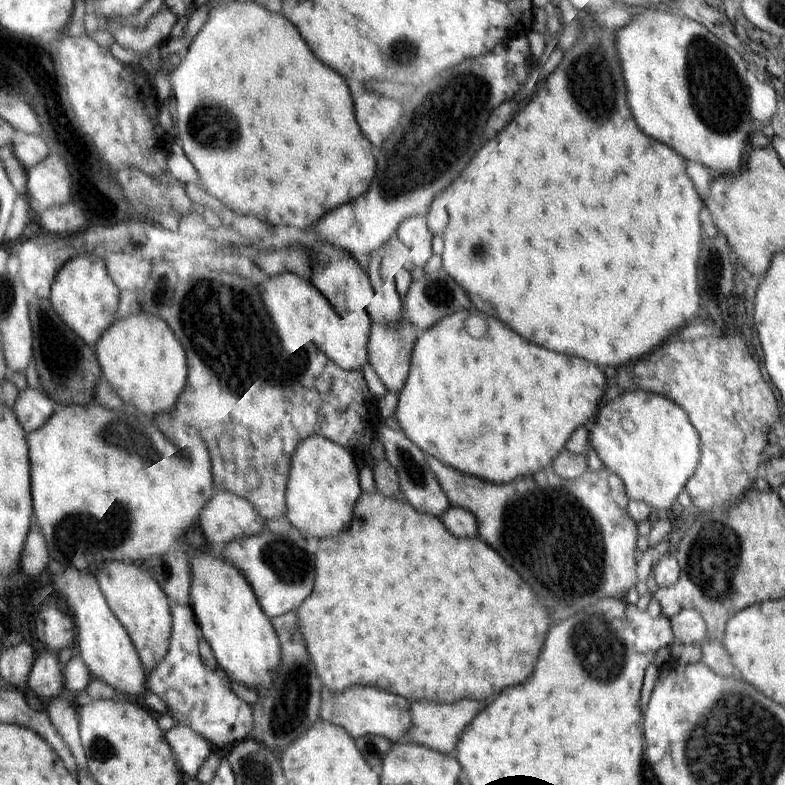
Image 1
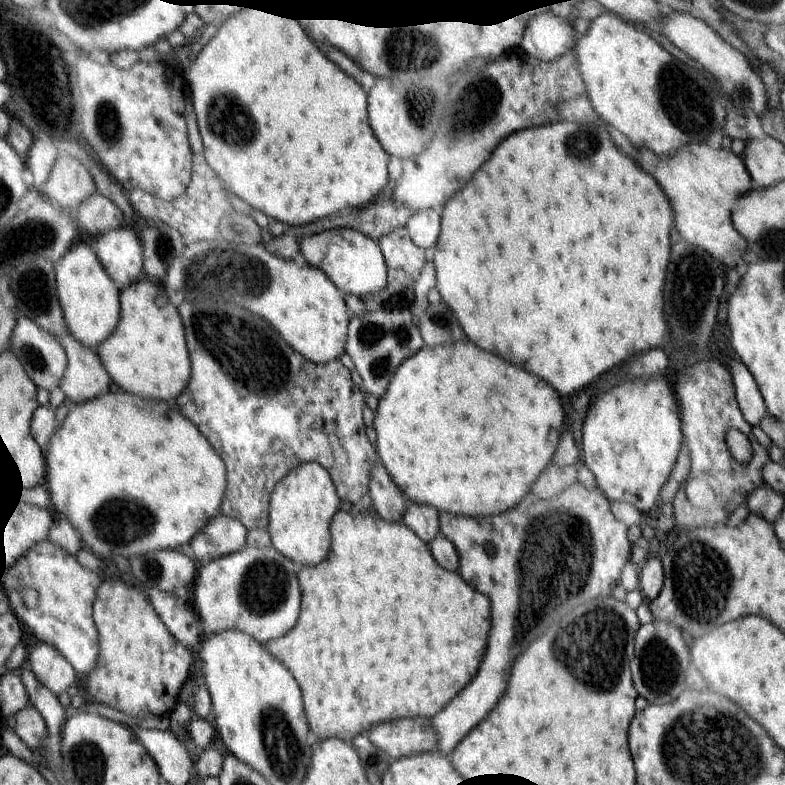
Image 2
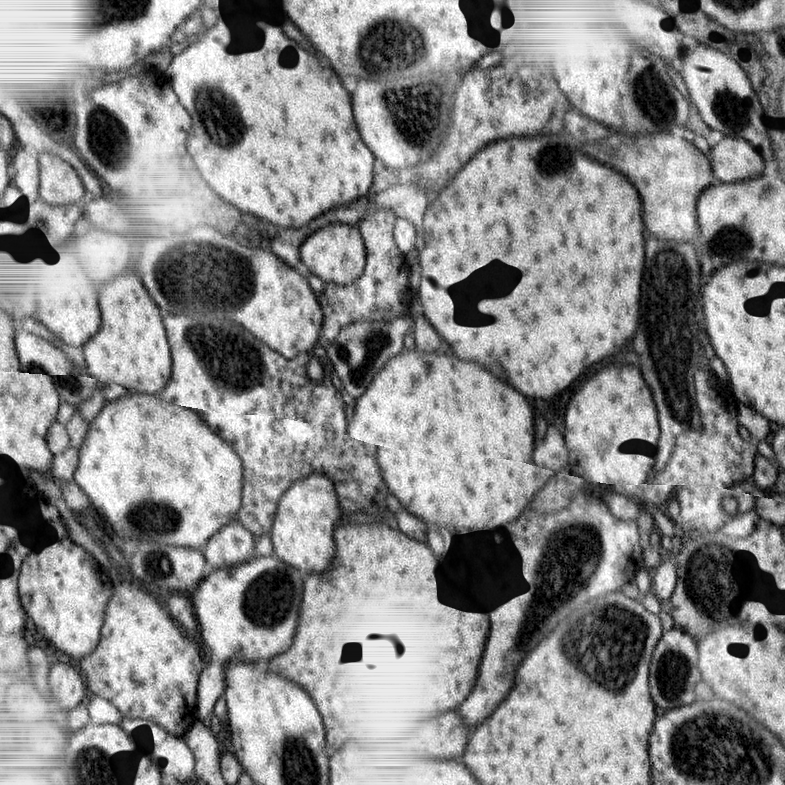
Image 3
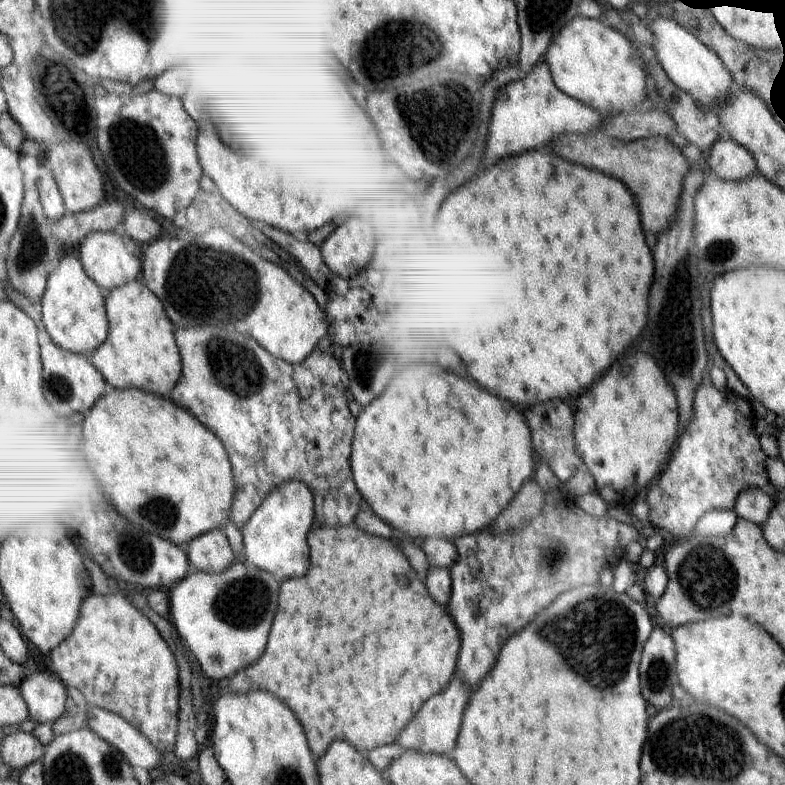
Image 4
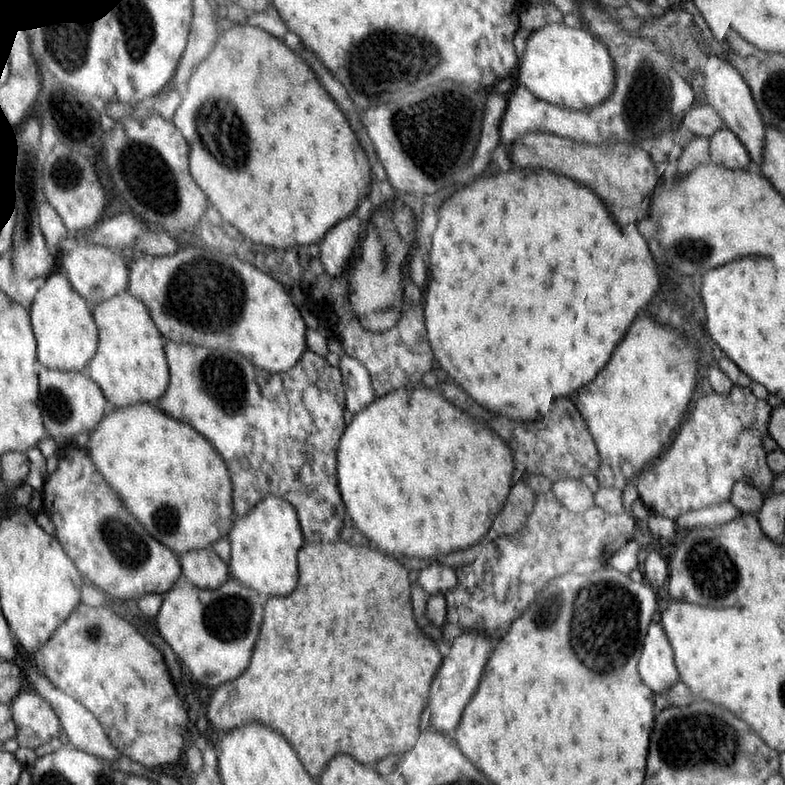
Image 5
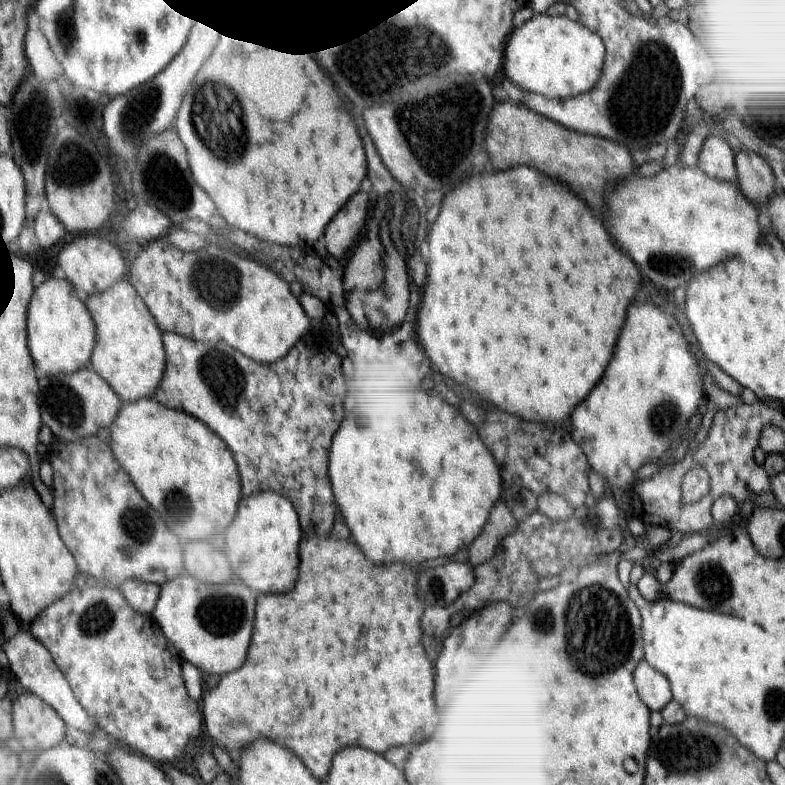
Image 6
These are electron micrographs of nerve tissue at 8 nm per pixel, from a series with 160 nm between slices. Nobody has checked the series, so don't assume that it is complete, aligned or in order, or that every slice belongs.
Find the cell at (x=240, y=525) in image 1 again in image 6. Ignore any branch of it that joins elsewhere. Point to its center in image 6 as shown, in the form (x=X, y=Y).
(x=204, y=562)

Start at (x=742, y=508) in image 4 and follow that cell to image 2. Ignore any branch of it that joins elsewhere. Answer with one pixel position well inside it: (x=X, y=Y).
(x=764, y=501)

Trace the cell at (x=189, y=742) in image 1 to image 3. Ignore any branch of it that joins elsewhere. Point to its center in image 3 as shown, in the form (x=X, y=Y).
(x=173, y=754)

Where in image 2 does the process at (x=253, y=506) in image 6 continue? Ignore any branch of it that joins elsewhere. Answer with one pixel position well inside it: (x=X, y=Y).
(x=301, y=512)

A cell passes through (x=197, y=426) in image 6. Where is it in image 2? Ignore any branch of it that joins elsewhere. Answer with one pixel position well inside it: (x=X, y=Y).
(x=132, y=473)

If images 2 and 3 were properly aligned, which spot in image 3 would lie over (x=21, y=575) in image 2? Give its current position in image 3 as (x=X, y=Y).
(x=36, y=577)

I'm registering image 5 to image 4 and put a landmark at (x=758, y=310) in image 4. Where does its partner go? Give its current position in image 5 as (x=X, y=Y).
(x=762, y=300)

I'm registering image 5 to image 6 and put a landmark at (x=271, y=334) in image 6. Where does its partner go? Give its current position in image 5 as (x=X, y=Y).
(x=267, y=344)

